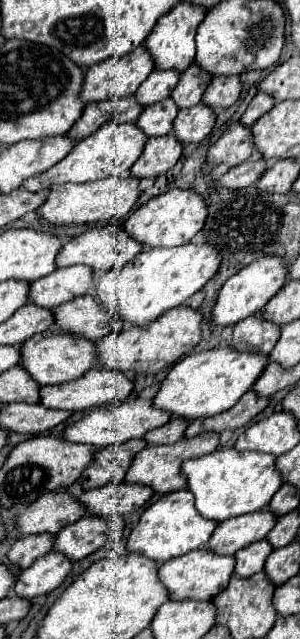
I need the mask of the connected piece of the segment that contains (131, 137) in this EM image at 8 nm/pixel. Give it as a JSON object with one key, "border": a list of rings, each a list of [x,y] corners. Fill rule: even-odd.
{"border":[[[107,122],[105,126],[101,126],[97,132],[93,132],[91,136],[87,136],[85,140],[77,142],[73,146],[73,150],[55,166],[51,166],[47,172],[27,178],[23,182],[23,188],[29,192],[39,192],[39,190],[47,190],[53,184],[67,184],[67,182],[95,182],[95,180],[103,180],[101,178],[111,178],[107,176],[115,176],[115,174],[127,174],[129,168],[135,164],[135,160],[139,158],[143,146],[145,146],[147,138],[145,134],[141,134],[141,130],[137,130],[135,122],[133,124],[115,124],[115,122]],[[111,148],[121,148],[121,156],[117,156],[117,150]]]}

